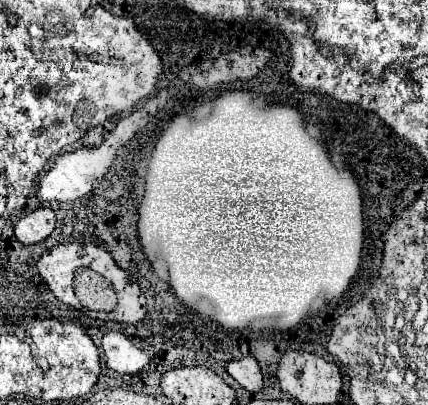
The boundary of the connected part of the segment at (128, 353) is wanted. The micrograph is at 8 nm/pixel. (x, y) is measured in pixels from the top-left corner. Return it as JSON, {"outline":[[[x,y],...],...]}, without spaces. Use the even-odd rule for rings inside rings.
{"outline":[[[109,331],[103,335],[103,359],[105,365],[119,373],[137,373],[143,367],[149,367],[151,371],[147,375],[159,377],[161,371],[157,371],[151,365],[149,355],[139,349],[123,331]]]}

